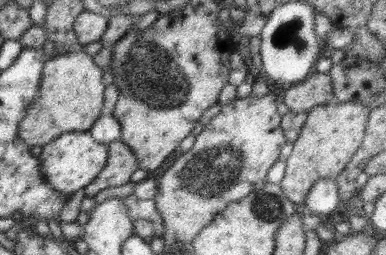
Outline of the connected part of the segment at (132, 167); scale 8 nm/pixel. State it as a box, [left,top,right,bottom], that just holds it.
[84,140,139,198]

